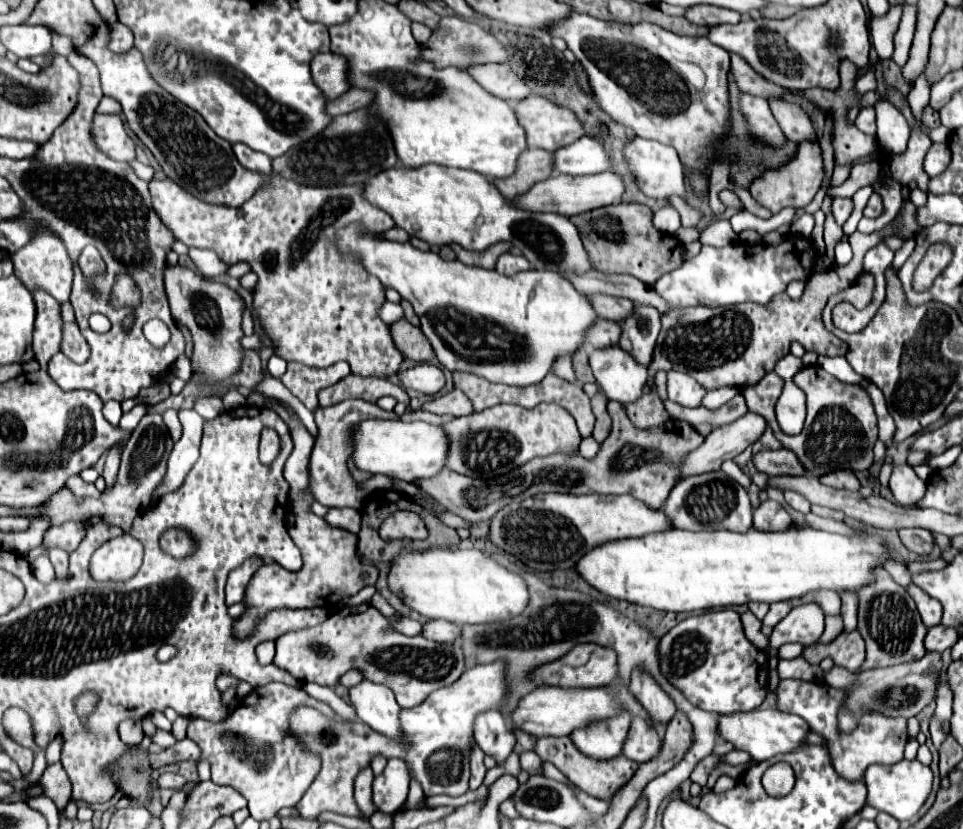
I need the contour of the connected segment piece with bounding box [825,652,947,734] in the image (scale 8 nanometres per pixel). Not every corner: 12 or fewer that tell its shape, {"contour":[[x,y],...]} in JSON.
{"contour":[[939,652],[859,674],[833,668],[845,690],[839,730],[867,712],[911,718],[937,700],[945,668]]}

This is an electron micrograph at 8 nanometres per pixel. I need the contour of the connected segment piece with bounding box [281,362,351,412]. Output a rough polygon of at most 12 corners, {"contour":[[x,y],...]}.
{"contour":[[289,362],[281,382],[311,412],[317,392],[351,374],[347,362],[311,368]]}

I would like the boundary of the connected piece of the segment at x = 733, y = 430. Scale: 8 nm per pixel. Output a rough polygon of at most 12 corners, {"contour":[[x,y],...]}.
{"contour":[[751,412],[713,428],[683,456],[679,478],[719,470],[755,444],[765,420]]}

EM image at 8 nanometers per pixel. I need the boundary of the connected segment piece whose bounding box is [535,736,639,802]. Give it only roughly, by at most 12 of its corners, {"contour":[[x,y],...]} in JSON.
{"contour":[[569,736],[539,738],[535,752],[593,798],[615,796],[639,768],[625,756],[595,764]]}

